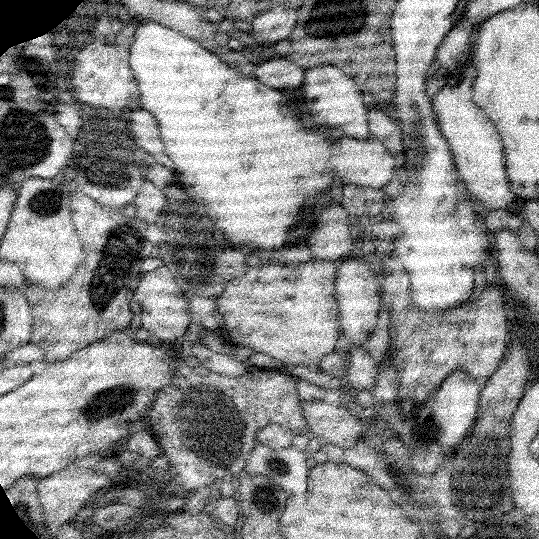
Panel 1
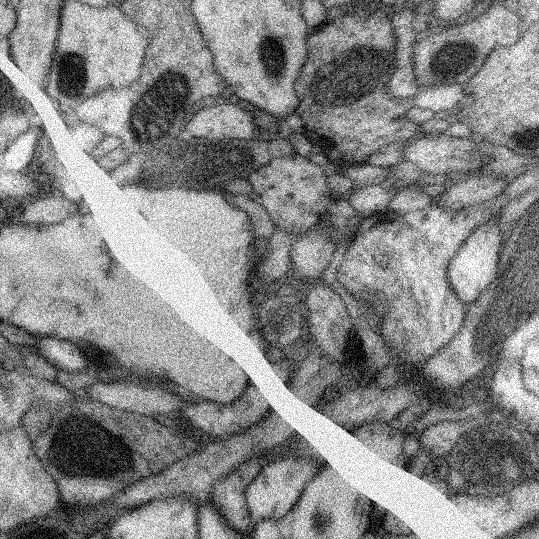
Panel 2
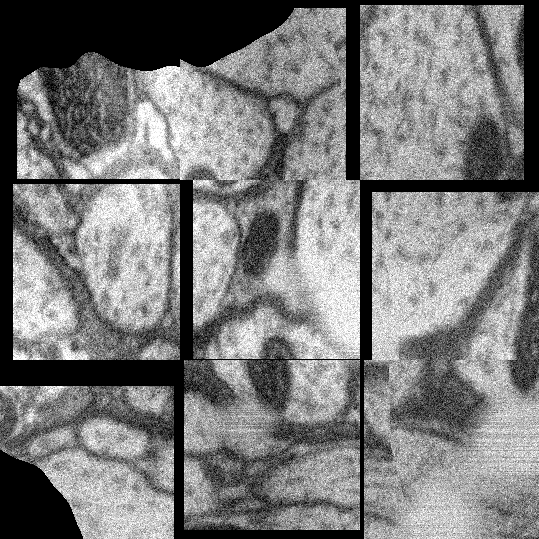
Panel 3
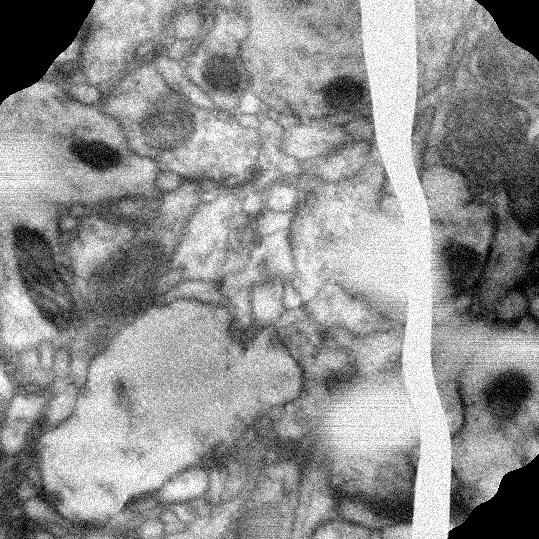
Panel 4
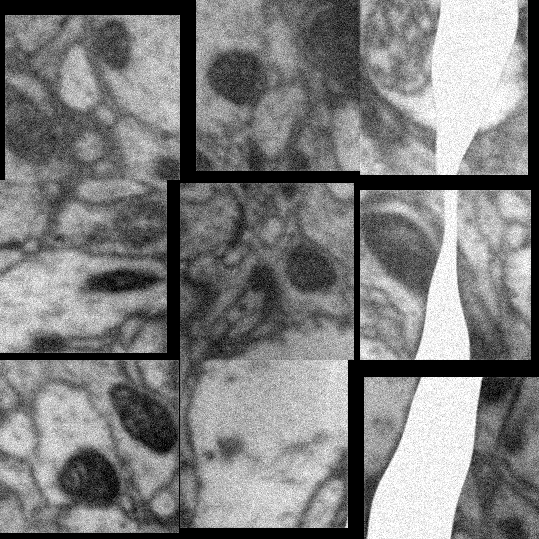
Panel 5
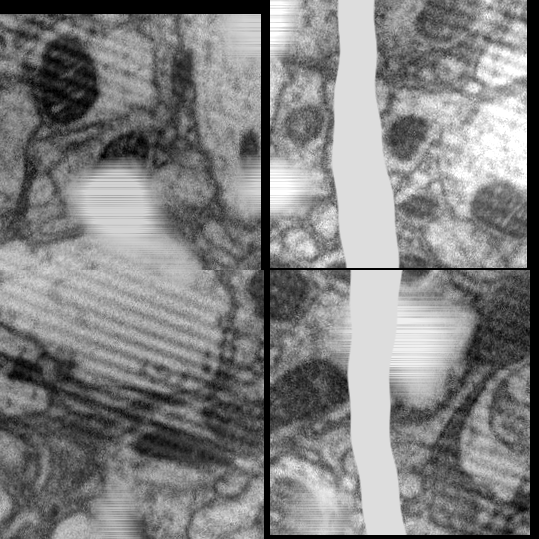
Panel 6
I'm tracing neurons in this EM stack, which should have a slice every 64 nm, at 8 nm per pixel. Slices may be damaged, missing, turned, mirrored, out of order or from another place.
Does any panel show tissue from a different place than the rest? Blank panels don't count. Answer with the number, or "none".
3

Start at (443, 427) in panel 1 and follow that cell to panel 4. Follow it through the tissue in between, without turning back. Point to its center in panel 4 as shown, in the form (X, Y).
(442, 200)

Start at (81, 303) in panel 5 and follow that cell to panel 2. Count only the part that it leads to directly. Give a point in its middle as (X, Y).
(247, 1)

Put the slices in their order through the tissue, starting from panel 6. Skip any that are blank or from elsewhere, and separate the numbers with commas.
6, 5, 4, 2, 1

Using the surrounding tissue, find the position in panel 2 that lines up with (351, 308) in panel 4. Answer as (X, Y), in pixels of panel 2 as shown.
(340, 323)

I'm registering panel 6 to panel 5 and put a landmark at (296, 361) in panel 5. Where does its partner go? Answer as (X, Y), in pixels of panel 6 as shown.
(164, 293)

